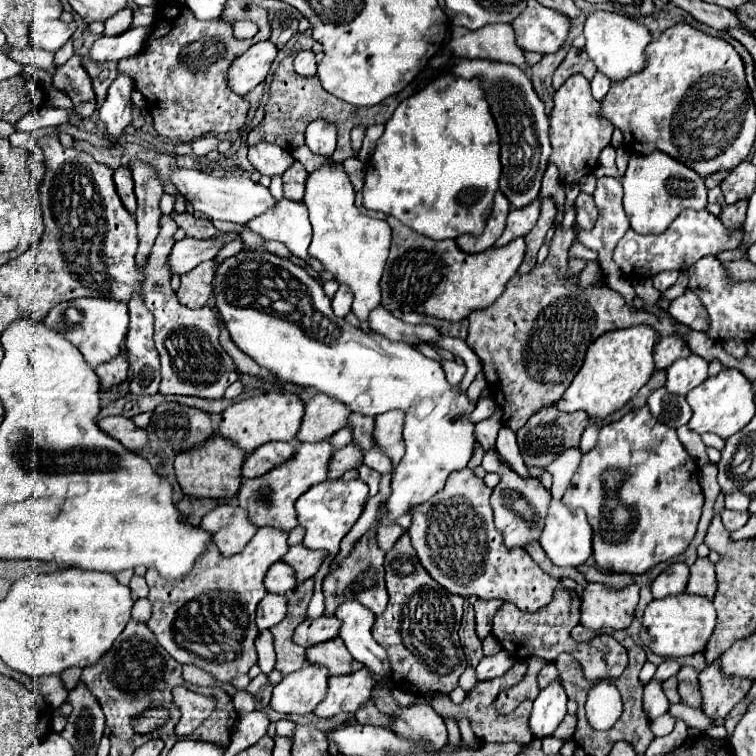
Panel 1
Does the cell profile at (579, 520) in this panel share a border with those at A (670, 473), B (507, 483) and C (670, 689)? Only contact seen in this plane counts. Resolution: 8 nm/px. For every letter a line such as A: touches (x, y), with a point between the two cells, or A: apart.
A: touches (586, 519)
B: touches (544, 520)
C: apart

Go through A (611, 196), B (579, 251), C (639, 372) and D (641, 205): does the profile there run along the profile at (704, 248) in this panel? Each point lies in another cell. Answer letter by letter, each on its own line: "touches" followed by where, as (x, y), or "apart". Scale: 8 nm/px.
A: touches (615, 262)
B: apart
C: apart
D: touches (669, 225)

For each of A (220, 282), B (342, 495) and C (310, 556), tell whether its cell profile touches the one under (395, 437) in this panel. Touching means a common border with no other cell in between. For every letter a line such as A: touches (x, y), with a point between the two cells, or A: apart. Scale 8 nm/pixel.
A: touches (402, 430)
B: apart
C: apart

